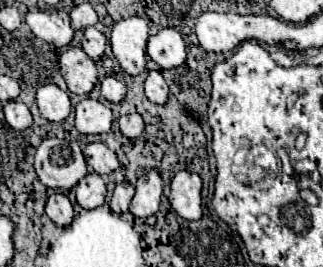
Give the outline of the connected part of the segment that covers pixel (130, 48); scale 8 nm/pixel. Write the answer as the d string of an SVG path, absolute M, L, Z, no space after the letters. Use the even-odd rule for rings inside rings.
M138 16L124 18L112 26L112 52L126 74L138 76L146 70L146 40L148 24Z

